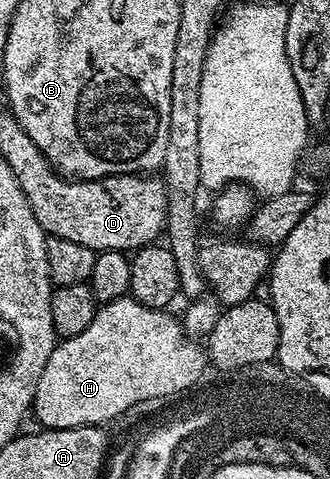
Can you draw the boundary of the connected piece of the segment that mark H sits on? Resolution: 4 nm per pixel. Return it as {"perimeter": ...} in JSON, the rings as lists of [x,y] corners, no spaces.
{"perimeter":[[[127,295],[107,301],[95,312],[92,323],[80,331],[80,335],[72,335],[65,339],[59,340],[55,344],[52,355],[48,363],[44,363],[44,375],[40,375],[40,383],[36,387],[36,395],[32,406],[32,417],[39,421],[42,429],[71,429],[81,425],[101,425],[105,426],[106,421],[114,421],[121,413],[129,411],[133,405],[138,405],[141,401],[146,401],[149,397],[170,397],[190,391],[195,382],[195,378],[200,375],[202,369],[202,353],[198,353],[199,342],[195,338],[188,336],[186,330],[182,328],[182,322],[177,316],[173,317],[170,311],[166,309],[149,309],[144,307],[140,302],[135,301],[133,297]]]}

